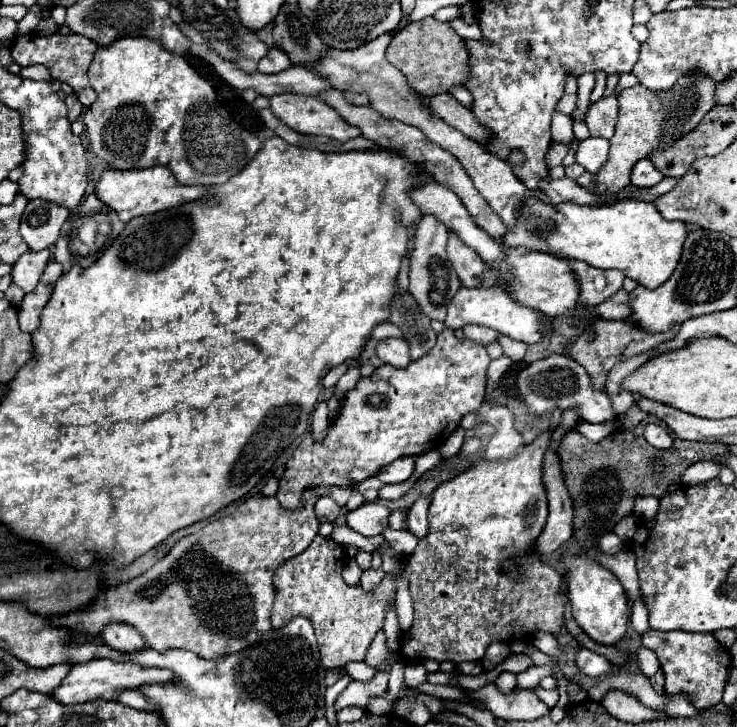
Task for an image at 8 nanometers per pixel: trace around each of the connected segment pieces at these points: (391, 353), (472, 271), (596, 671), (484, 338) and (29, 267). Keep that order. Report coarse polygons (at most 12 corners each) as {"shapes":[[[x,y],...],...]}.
{"shapes":[[[405,339],[379,341],[383,363],[405,367],[411,361]],[[459,237],[447,257],[465,287],[483,283],[483,261]],[[585,647],[577,651],[575,665],[583,675],[601,677],[611,663]],[[465,325],[463,333],[481,345],[497,341],[495,329]],[[49,249],[29,251],[13,265],[13,283],[33,291],[43,275]]]}

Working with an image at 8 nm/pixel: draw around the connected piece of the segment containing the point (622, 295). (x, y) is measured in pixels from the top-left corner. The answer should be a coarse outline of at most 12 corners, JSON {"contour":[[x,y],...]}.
{"contour":[[615,293],[595,307],[603,319],[627,319],[629,295]]}

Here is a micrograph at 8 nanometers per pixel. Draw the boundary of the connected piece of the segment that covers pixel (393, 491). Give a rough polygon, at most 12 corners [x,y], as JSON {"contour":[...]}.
{"contour":[[409,481],[385,485],[381,499],[399,499],[409,491]]}

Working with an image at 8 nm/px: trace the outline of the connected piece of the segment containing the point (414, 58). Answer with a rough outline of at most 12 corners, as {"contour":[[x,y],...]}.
{"contour":[[409,23],[387,61],[425,97],[463,85],[467,49],[449,23]]}

